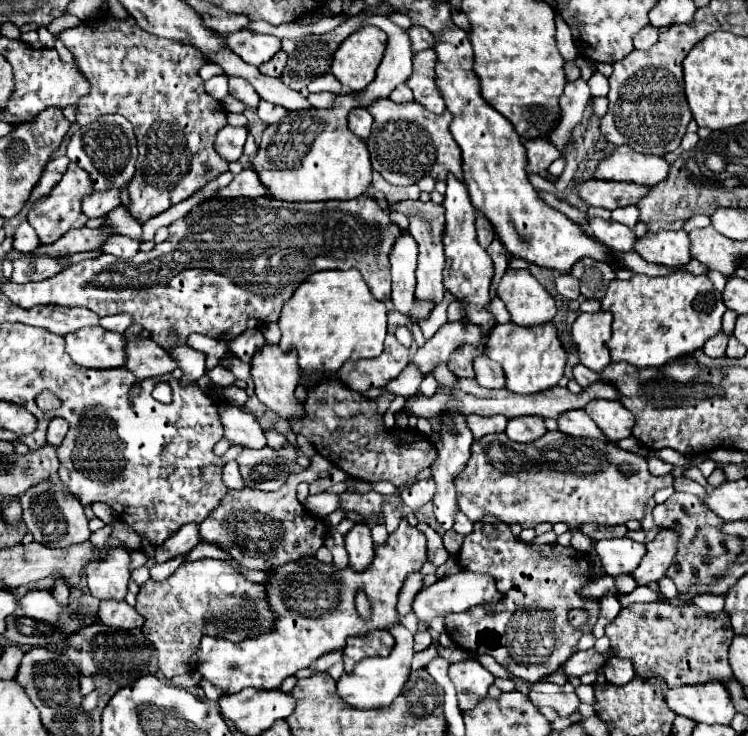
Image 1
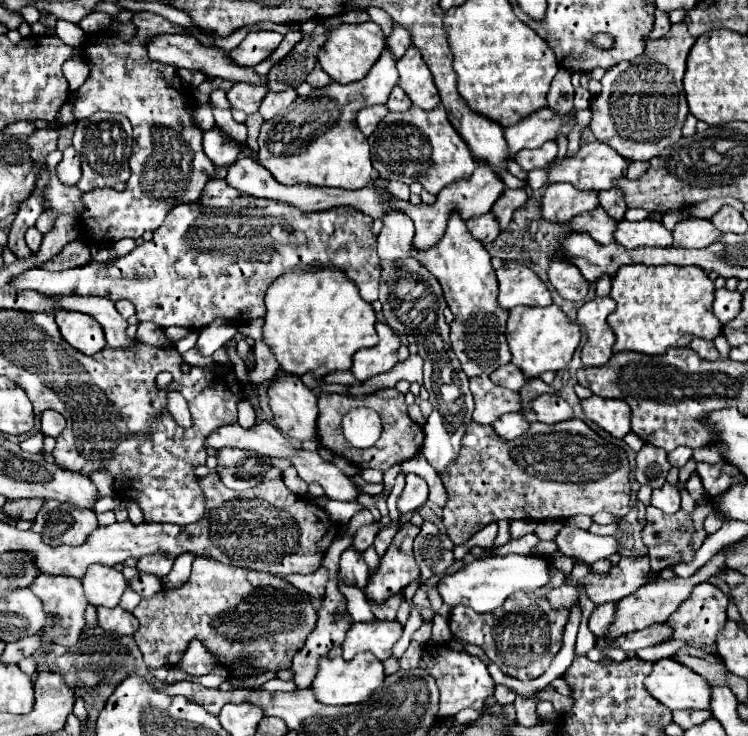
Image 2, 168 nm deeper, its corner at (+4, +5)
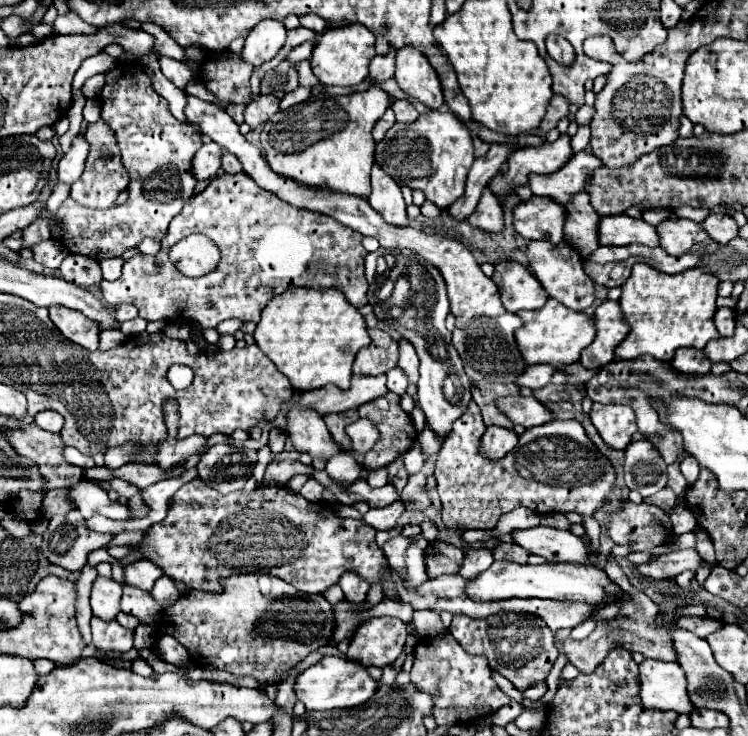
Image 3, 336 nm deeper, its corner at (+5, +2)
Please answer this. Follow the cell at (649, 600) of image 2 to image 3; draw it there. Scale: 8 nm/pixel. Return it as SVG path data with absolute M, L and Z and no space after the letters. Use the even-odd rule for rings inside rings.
M602 621L596 625L594 633L582 641L576 641L572 637L566 639L554 639L558 651L562 655L566 655L568 663L572 663L580 673L592 673L598 663L602 663L602 659L606 657L606 653L610 649L614 649L614 641L610 641L608 633L610 633L610 625L608 621Z

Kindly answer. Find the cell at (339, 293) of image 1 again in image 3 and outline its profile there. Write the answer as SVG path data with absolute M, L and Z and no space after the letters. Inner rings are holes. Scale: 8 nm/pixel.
M294 287L274 297L262 311L254 339L262 353L298 391L320 389L324 385L350 387L354 357L370 343L364 317L340 291L308 287Z

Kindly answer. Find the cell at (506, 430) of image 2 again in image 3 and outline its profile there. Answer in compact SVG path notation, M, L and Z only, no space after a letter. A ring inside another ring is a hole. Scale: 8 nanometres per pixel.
M486 427L482 439L480 439L480 455L484 455L490 461L504 459L506 453L510 453L518 443L518 435L514 431L502 429L502 427Z

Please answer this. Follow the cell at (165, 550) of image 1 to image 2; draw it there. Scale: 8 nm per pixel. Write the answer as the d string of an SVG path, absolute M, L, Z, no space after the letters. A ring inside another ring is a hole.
M143 556L137 562L137 570L147 574L157 574L163 578L173 568L173 562L175 560L171 560L169 556Z

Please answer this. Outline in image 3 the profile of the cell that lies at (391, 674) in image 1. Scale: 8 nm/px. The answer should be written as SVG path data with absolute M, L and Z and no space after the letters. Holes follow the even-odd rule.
M324 657L316 665L308 667L304 673L296 677L294 683L296 699L304 703L308 711L326 711L326 709L350 709L364 705L376 691L376 681L366 673L366 667L338 659L338 657Z

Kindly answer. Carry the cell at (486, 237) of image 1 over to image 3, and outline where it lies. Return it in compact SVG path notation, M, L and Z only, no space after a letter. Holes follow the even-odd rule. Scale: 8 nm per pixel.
M486 187L486 191L482 191L480 203L478 203L474 215L470 215L468 221L474 227L484 229L484 231L490 231L490 233L502 231L502 227L504 227L502 207L500 207L500 201L494 197L494 193L488 191L488 187Z

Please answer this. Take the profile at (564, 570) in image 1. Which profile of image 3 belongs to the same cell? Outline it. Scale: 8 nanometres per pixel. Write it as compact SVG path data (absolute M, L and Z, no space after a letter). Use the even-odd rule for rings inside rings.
M496 613L486 619L470 619L466 615L454 615L452 637L470 655L484 655L490 667L506 677L518 691L528 689L532 683L546 681L558 649L554 647L554 633L542 623L542 619L526 613Z

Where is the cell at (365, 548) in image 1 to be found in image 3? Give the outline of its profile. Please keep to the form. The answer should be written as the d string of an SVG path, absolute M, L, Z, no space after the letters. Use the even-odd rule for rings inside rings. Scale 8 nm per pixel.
M344 573L340 579L340 587L344 591L346 601L350 603L362 603L366 599L366 593L370 589L370 585L366 581L362 581L356 573Z

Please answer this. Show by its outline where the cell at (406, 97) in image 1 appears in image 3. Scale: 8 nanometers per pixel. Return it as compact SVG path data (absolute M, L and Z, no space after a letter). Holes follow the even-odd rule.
M398 99L392 105L392 111L396 113L396 121L398 123L414 123L414 119L418 119L418 115L420 115L416 111L416 107L408 99Z

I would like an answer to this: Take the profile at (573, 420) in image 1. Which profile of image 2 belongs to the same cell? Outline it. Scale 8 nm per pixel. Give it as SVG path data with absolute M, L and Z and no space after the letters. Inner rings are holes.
M553 394L537 396L531 402L531 408L537 412L537 420L545 422L545 424L557 424L557 422L573 418L571 406L563 398L557 398Z

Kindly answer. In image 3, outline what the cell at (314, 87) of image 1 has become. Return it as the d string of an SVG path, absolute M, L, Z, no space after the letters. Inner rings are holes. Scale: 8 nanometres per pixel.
M300 61L300 63L294 65L294 69L298 71L298 81L300 81L302 87L314 87L314 85L318 85L318 79L316 79L316 75L310 69L310 61Z

